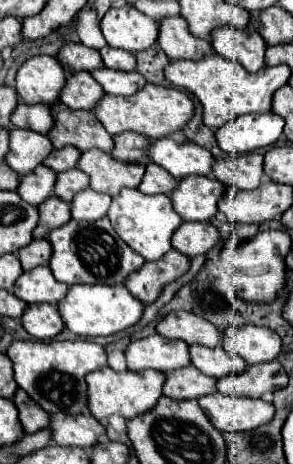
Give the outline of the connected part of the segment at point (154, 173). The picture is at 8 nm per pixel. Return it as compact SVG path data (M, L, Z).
M147 163L147 171L145 171L143 181L141 181L141 185L137 189L141 193L147 193L147 195L155 195L155 193L165 193L167 195L175 187L177 187L177 179L171 173L167 173L159 165Z

